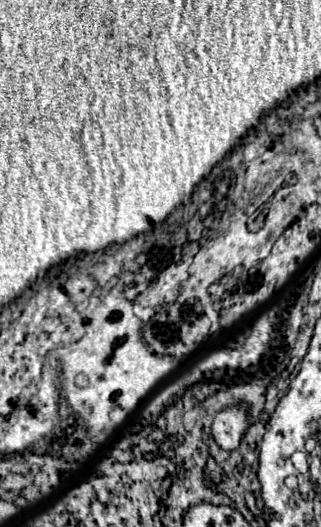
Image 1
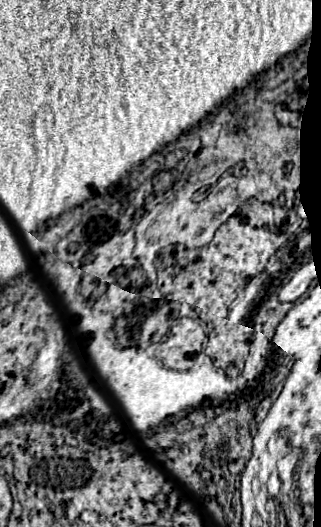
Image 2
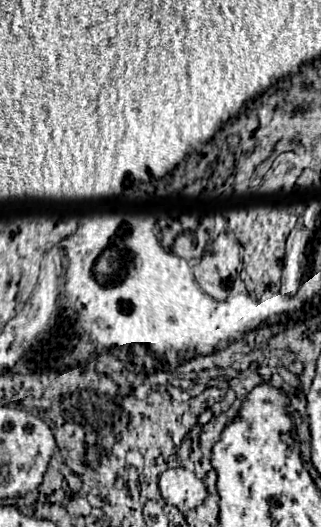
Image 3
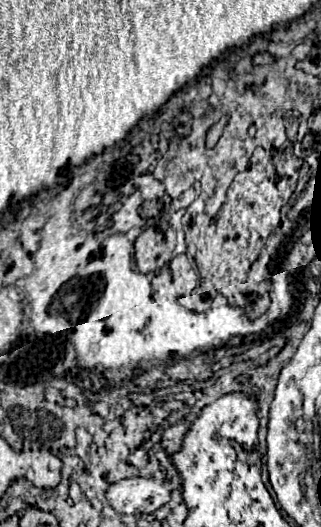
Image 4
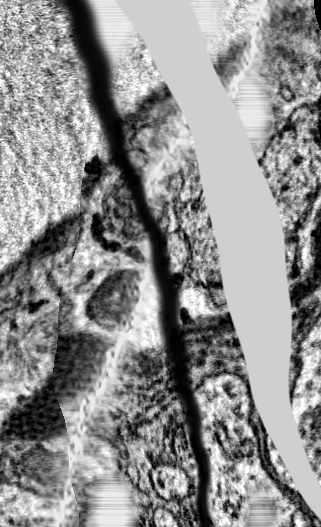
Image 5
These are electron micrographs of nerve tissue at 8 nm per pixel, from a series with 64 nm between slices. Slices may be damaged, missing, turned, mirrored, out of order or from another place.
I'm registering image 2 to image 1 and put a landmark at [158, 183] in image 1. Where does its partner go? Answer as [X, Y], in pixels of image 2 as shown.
[103, 156]

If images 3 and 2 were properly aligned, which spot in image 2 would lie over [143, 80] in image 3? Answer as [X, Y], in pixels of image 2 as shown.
[79, 109]

